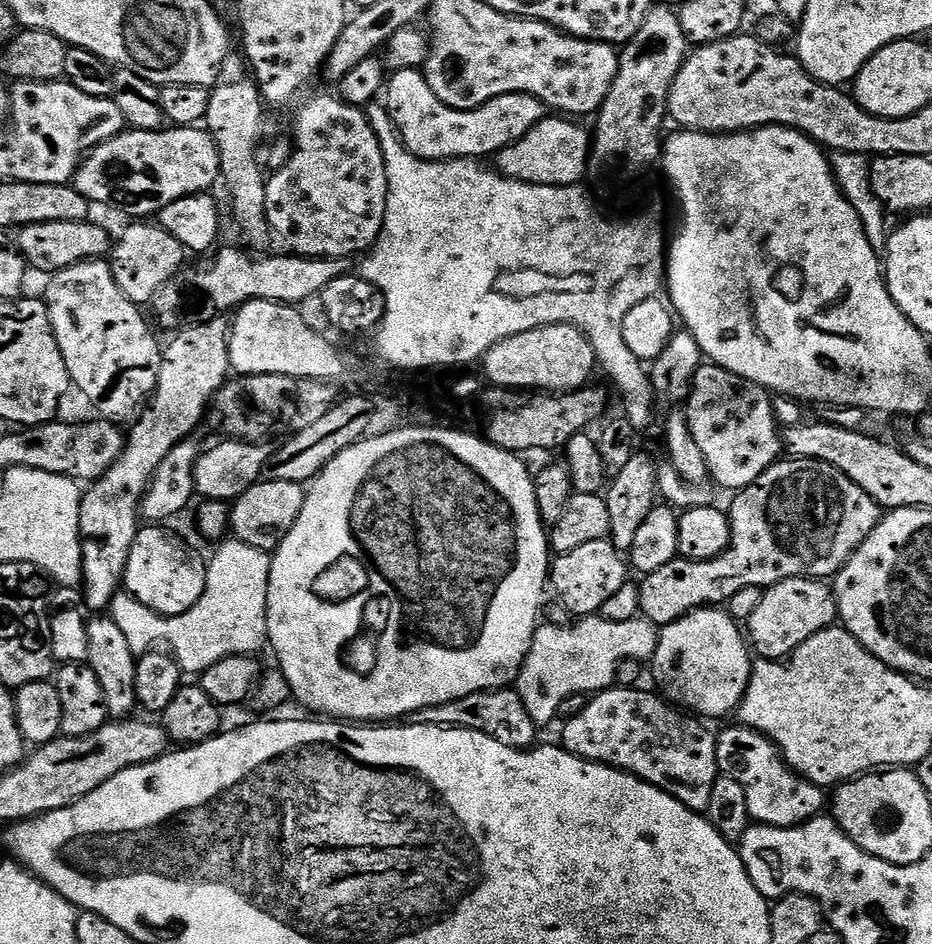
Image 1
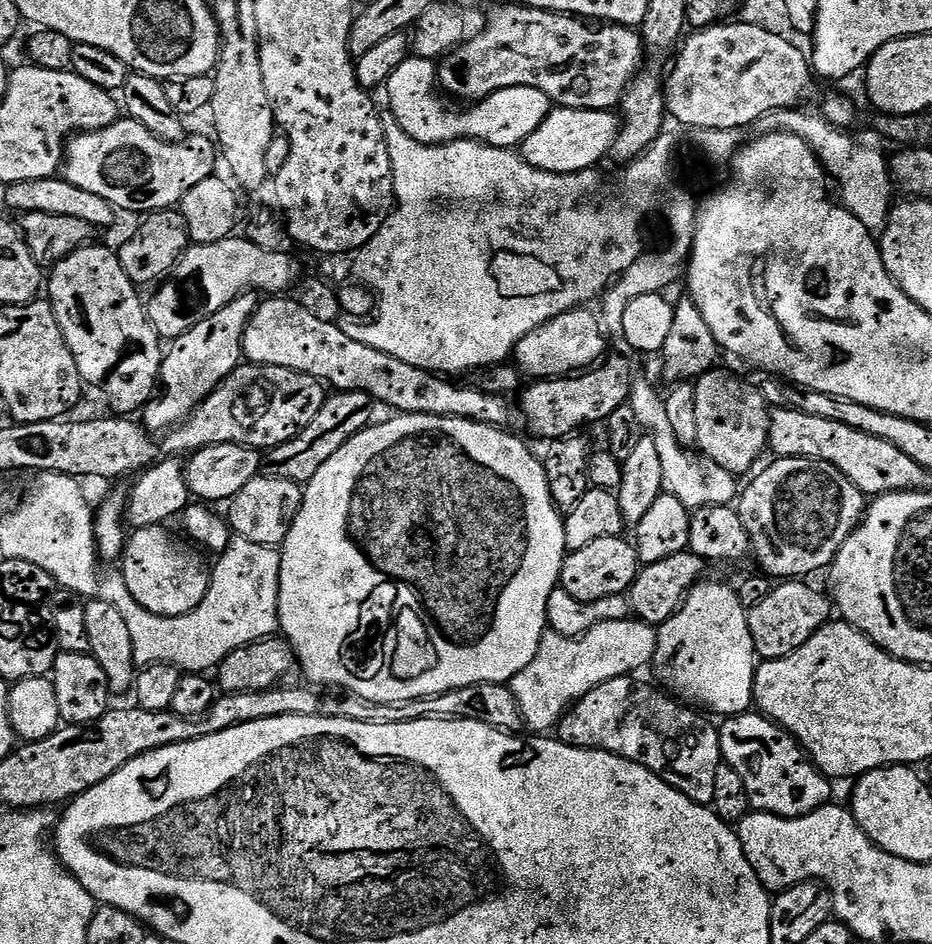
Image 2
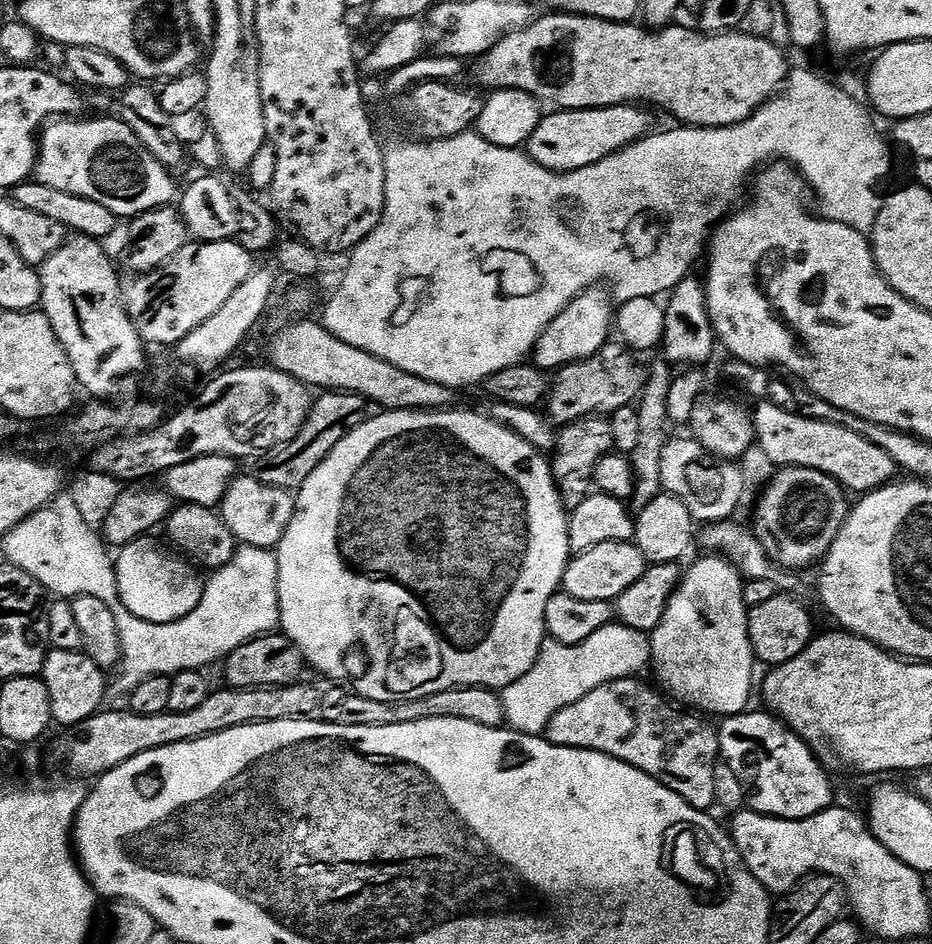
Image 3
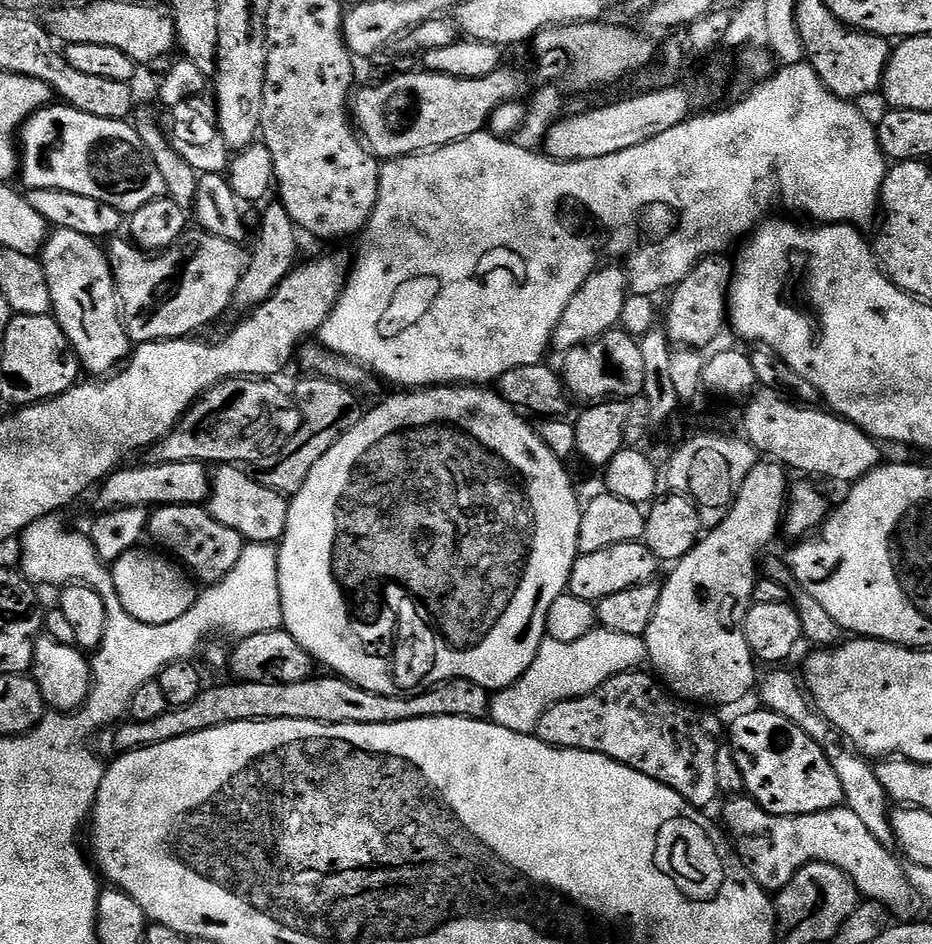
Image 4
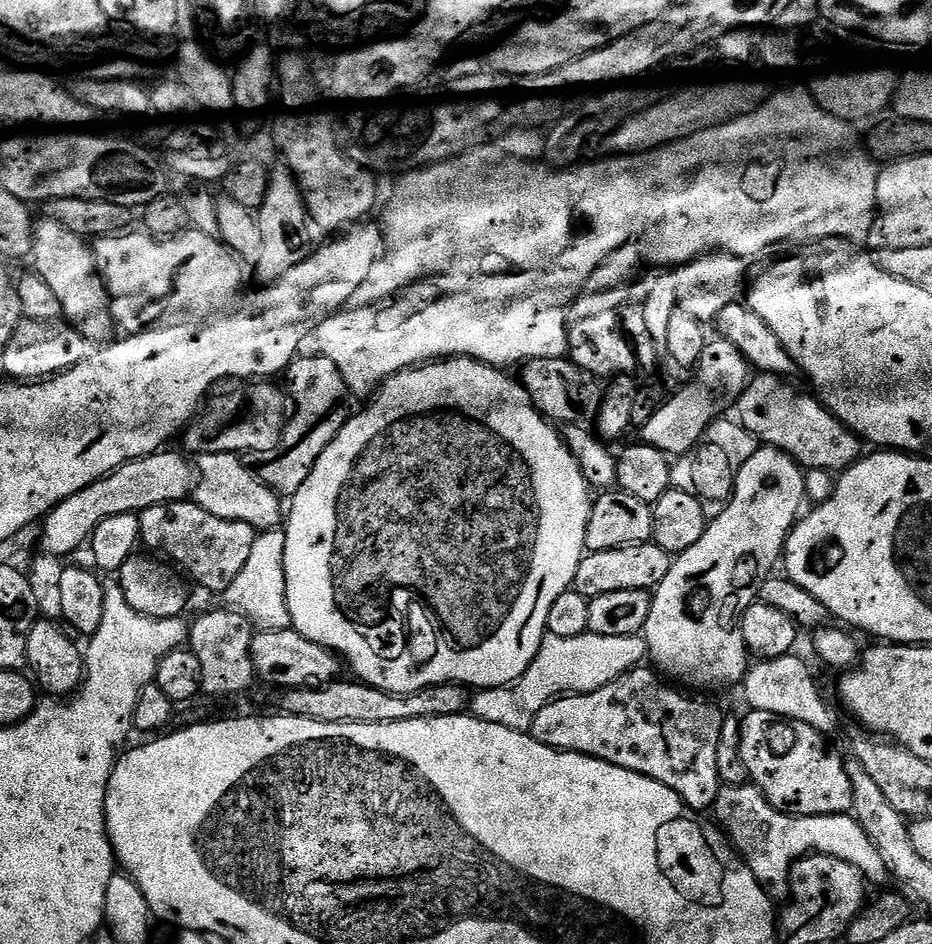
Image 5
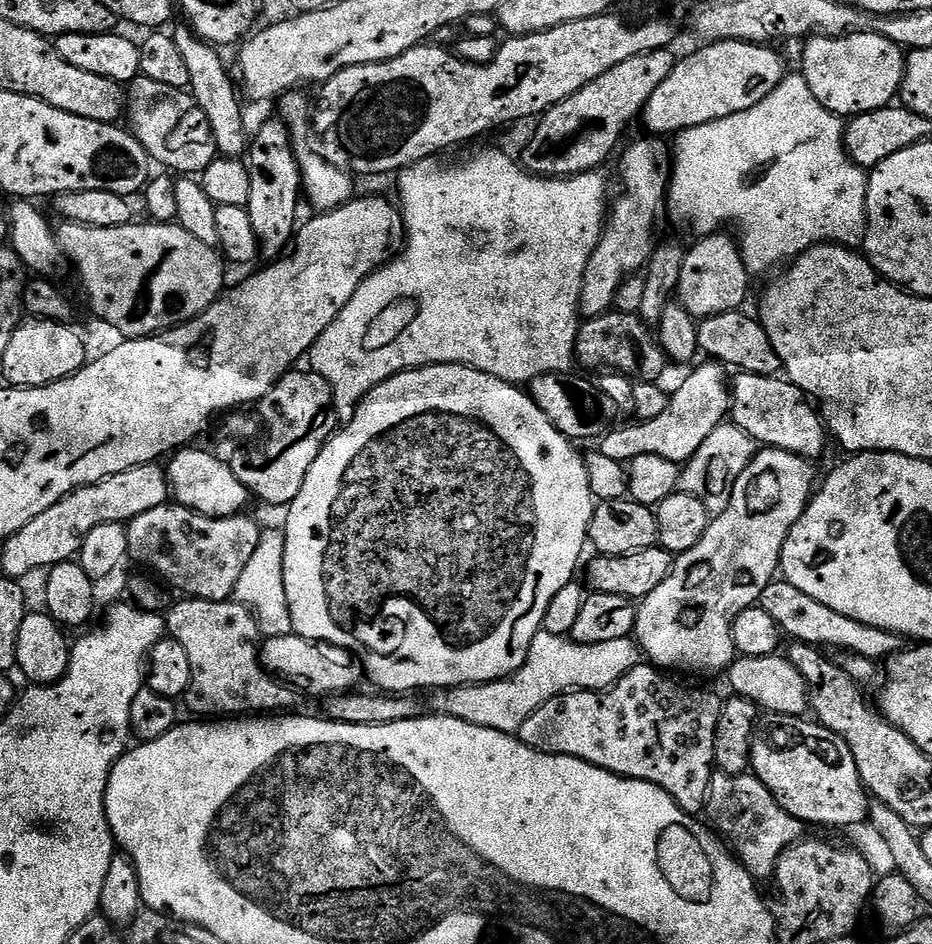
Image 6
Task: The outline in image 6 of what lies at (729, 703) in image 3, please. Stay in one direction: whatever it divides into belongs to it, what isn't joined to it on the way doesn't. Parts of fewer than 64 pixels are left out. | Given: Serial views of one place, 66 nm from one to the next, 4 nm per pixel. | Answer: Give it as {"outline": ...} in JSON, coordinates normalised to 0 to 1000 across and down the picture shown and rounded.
{"outline":[[[820,475],[792,504],[778,539],[761,552],[758,566],[744,582],[729,586],[715,617],[686,637],[680,677],[688,692],[703,707],[709,710],[726,708],[730,712],[775,712],[785,704],[792,693],[786,678],[788,658],[797,646],[814,639],[818,626],[832,613],[839,578],[870,529],[873,496],[870,488],[859,483]]]}

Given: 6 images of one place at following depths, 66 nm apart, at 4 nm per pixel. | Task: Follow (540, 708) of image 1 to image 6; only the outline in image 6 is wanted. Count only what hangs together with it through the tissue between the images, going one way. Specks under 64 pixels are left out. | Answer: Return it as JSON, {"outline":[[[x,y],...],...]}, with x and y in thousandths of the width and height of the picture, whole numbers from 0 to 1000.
{"outline":[[[579,668],[569,680],[569,693],[560,707],[542,720],[525,725],[495,725],[492,729],[480,730],[468,742],[473,755],[488,758],[496,765],[517,769],[526,773],[557,776],[560,765],[580,750],[590,739],[604,737],[619,731],[647,731],[670,717],[681,708],[689,692],[678,676],[659,676],[659,680],[622,682],[609,674],[595,674]]]}

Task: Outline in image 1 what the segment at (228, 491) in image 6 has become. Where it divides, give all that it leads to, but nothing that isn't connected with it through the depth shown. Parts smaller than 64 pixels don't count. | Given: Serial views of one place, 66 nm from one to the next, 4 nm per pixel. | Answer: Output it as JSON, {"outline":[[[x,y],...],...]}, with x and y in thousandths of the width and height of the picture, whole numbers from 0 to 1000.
{"outline":[[[284,507],[270,512],[267,517],[262,518],[262,522],[252,526],[248,535],[248,567],[259,572],[261,576],[267,576],[289,587],[295,586],[307,570],[307,566],[311,566],[315,553],[320,553],[320,544],[324,544],[327,524],[326,513]]]}

